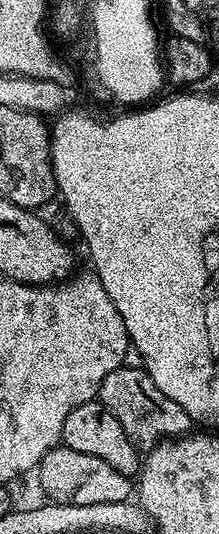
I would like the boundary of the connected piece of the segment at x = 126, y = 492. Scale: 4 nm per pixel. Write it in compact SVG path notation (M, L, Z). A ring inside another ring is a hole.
M57 445L41 459L37 467L39 486L48 494L52 503L75 504L117 504L128 501L133 494L133 482L128 475L117 472L105 460L77 452L65 445Z

